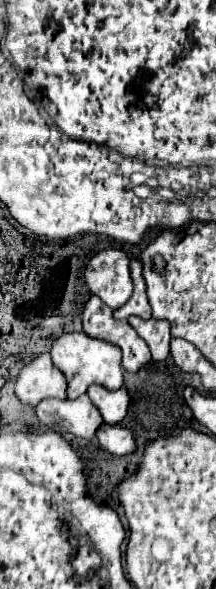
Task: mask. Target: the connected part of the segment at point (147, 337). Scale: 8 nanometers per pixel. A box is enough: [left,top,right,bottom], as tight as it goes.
[128,316,170,362]

